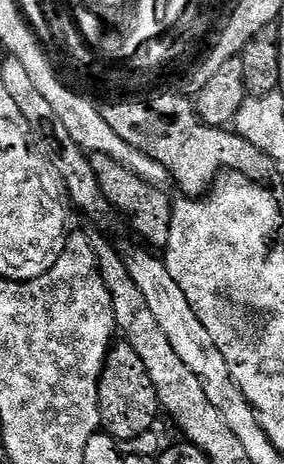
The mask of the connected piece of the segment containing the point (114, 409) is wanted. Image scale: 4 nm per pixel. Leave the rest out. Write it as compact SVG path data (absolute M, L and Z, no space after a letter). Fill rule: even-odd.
M118 341L105 358L105 367L97 385L97 395L104 433L116 438L118 443L135 440L135 436L143 436L143 432L158 425L157 410L159 414L162 405L157 398L155 384L151 384L151 376L139 352L135 352L135 348L131 348L127 341Z

